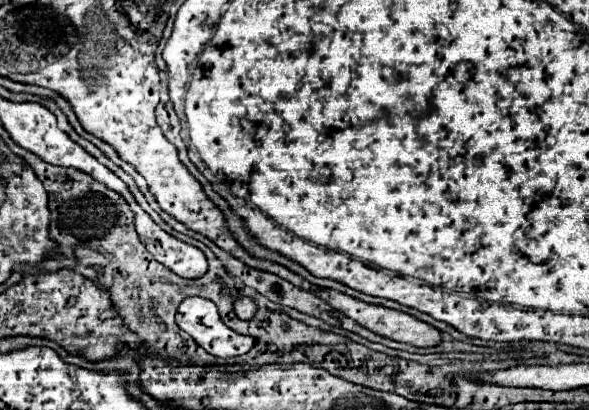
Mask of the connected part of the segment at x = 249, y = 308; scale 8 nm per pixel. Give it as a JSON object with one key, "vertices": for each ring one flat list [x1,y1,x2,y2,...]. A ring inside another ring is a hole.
{"vertices":[[239,299,239,303,235,305,235,313,241,317,241,319,251,319,253,313,255,313,255,305,251,299]]}

